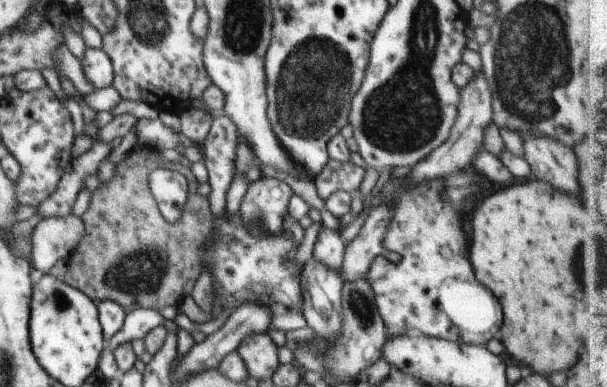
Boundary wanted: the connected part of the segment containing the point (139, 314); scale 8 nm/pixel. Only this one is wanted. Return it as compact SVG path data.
M136 308L125 315L121 330L106 343L111 351L123 343L134 339L144 339L155 327L163 325L165 319L158 310L152 308Z

